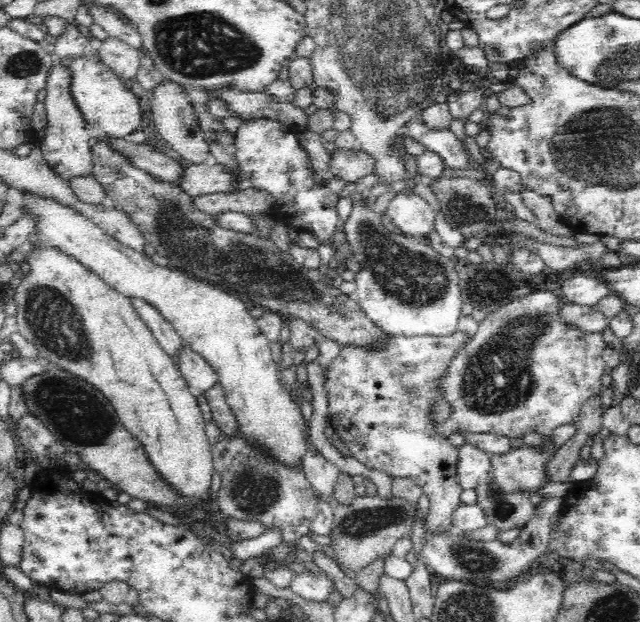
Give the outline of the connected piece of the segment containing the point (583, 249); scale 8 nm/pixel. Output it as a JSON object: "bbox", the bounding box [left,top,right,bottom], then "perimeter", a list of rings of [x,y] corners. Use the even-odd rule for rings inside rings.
{"bbox":[510,233,611,271],"perimeter":[[[517,233],[510,238],[510,249],[517,245],[523,245],[527,249],[533,249],[541,255],[545,266],[557,271],[574,268],[576,264],[582,264],[585,260],[602,258],[611,252],[609,246],[603,242],[591,242],[591,244],[575,244],[575,246],[557,246],[550,243],[540,243],[536,239],[528,238],[523,234]]]}

